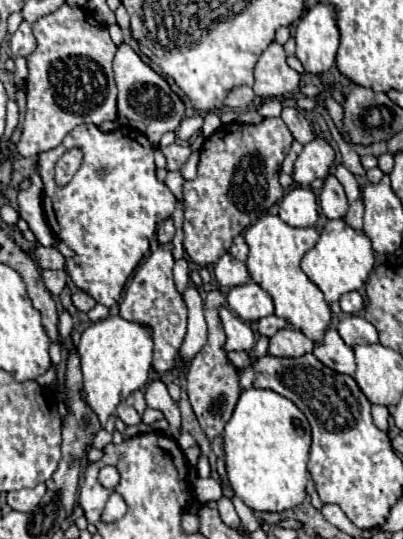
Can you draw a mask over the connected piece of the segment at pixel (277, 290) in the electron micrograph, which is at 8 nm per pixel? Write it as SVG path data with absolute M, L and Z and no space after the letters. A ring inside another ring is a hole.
M266 214L258 218L254 224L250 224L244 232L246 244L250 248L246 266L252 276L252 280L262 286L274 300L276 316L286 318L292 326L296 326L300 332L304 332L314 342L320 342L324 336L324 330L330 324L330 306L324 302L322 292L318 286L314 286L308 276L300 270L302 256L316 246L320 234L314 226L308 228L292 228L280 220L276 214Z

